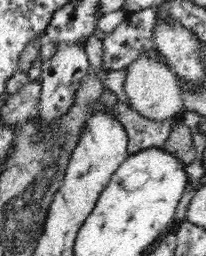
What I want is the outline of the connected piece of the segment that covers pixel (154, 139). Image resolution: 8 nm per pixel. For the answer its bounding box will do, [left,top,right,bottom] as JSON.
[99,89,171,155]

